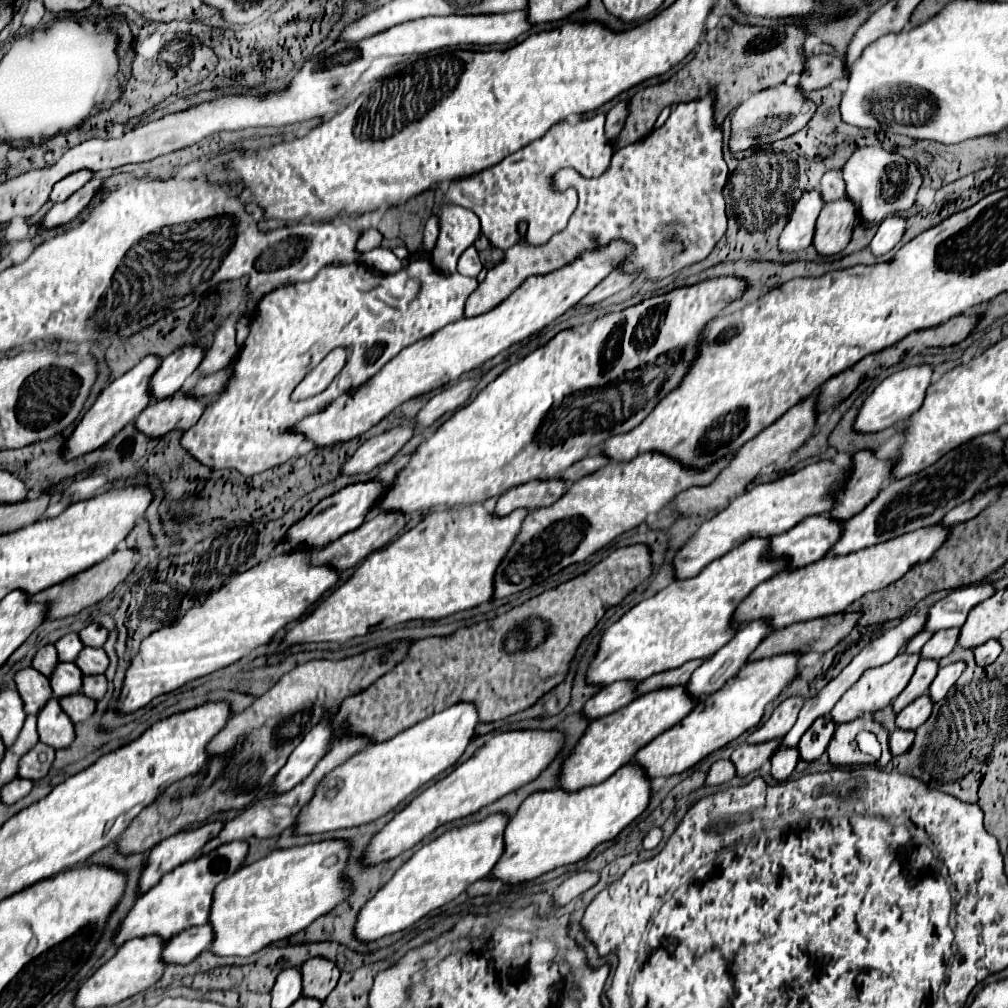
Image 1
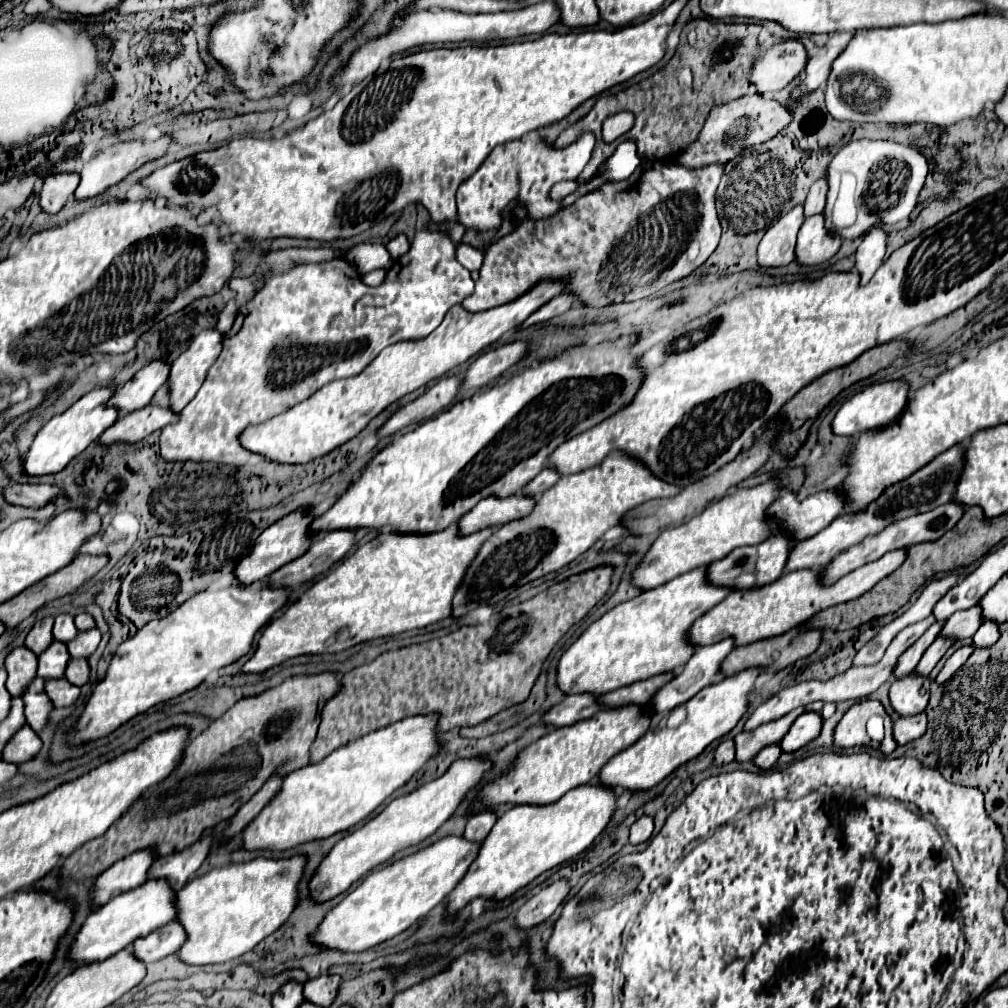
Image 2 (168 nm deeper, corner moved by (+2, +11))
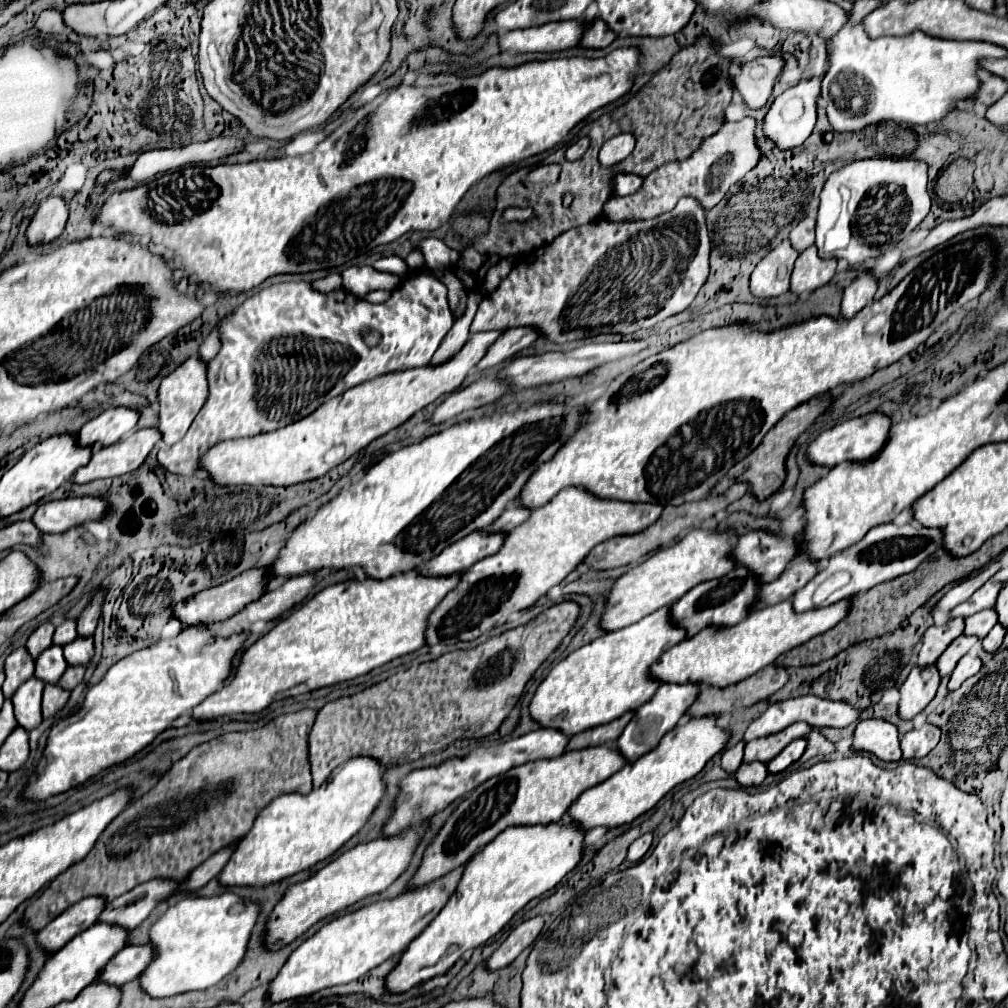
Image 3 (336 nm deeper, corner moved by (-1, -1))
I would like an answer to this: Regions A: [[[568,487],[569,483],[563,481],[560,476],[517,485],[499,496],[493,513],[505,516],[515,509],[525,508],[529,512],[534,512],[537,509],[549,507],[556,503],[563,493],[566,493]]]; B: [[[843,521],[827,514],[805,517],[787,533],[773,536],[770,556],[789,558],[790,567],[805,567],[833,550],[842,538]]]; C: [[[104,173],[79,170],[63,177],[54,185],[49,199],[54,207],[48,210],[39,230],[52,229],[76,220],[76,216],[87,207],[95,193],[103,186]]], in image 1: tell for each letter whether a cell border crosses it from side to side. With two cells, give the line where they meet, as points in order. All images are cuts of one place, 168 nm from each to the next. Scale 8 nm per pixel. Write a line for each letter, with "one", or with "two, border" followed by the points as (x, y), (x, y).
A: one
B: one
C: two, border (95, 173), (70, 196), (54, 204)

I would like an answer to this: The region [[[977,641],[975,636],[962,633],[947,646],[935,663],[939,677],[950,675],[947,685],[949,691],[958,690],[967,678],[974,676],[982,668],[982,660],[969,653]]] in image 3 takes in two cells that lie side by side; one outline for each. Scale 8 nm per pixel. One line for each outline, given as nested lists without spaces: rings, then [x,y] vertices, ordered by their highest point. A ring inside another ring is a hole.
[[[965,633],[958,636],[947,646],[943,654],[939,656],[935,666],[937,671],[939,671],[939,677],[951,675],[953,669],[957,666],[960,658],[966,656],[969,650],[978,641],[975,636],[967,636]]]
[[[967,653],[966,656],[961,657],[959,662],[957,662],[957,666],[955,666],[953,673],[950,675],[947,688],[949,691],[958,690],[967,678],[977,674],[981,668],[982,660],[976,655]]]

